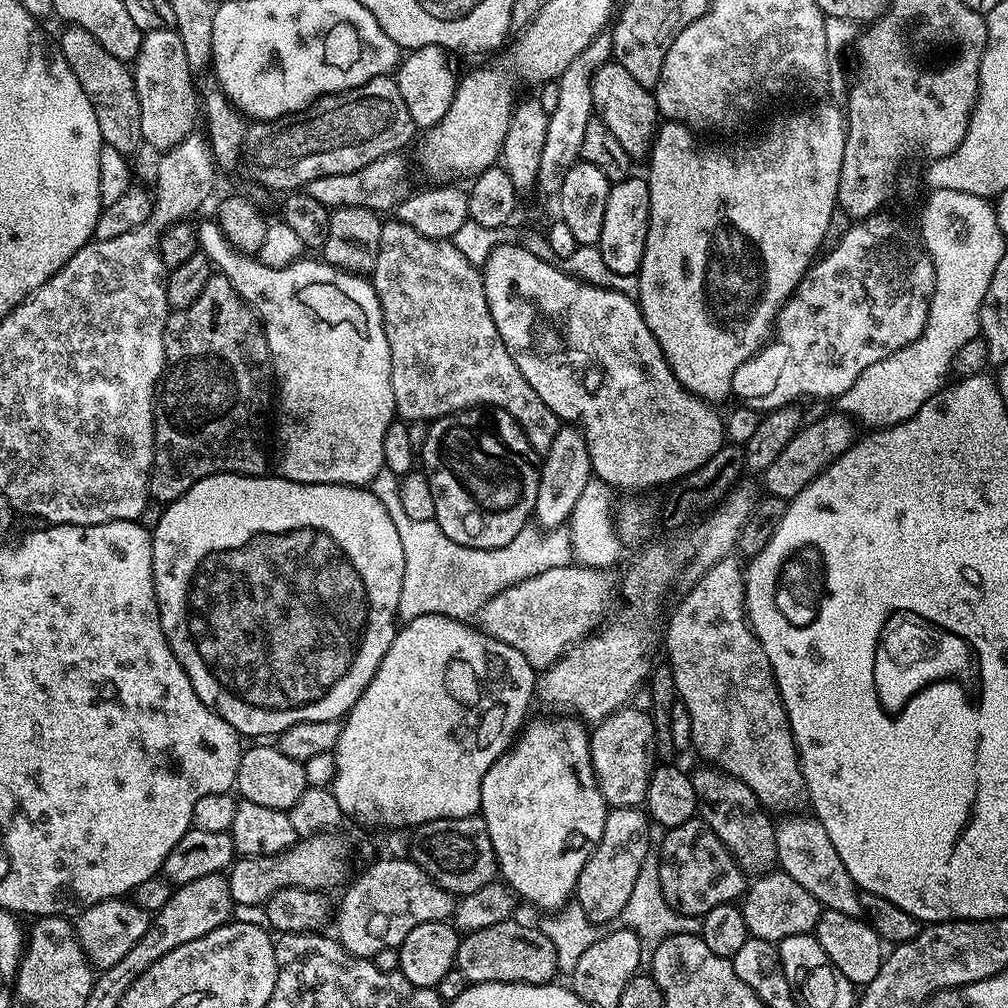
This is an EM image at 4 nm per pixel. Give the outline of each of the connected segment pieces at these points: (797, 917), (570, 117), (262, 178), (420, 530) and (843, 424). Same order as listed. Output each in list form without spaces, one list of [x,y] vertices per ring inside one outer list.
[[[779,870],[757,876],[747,885],[739,905],[742,918],[746,918],[749,937],[757,936],[763,940],[779,942],[791,936],[807,936],[815,929],[822,911],[810,890],[798,886],[790,874]]]
[[[597,34],[593,41],[566,66],[558,81],[558,106],[548,113],[546,126],[546,146],[542,146],[539,183],[559,186],[566,170],[580,160],[582,134],[586,132],[586,122],[594,119],[592,107],[592,79],[594,74],[612,60],[612,38],[608,34]]]
[[[385,74],[357,88],[321,96],[302,112],[253,123],[246,134],[242,164],[262,187],[277,188],[284,194],[323,176],[350,174],[376,159],[399,153],[413,143],[417,132],[395,79]]]
[[[409,518],[404,520],[404,532],[398,532],[398,538],[403,552],[403,578],[397,617],[404,622],[438,615],[469,623],[502,590],[547,570],[567,568],[574,560],[570,529],[566,526],[546,529],[529,522],[506,546],[472,548],[447,538],[435,519]]]
[[[845,414],[835,415],[824,416],[821,420],[814,421],[813,424],[805,423],[798,435],[790,438],[790,446],[786,446],[786,450],[782,450],[782,454],[778,454],[778,458],[774,458],[774,462],[770,462],[770,466],[763,469],[764,484],[768,487],[767,495],[777,496],[787,501],[791,500],[853,444],[853,417]]]

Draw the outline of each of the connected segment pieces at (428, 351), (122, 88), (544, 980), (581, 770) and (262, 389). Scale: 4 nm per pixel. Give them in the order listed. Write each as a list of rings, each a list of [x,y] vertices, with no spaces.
[[[395,218],[385,219],[378,242],[378,262],[370,279],[372,289],[378,294],[386,342],[390,346],[390,382],[394,386],[396,416],[401,421],[431,422],[465,408],[501,408],[518,422],[536,453],[545,454],[550,450],[562,422],[538,398],[534,386],[522,378],[522,370],[510,358],[510,350],[506,350],[502,334],[494,326],[481,269],[466,262],[451,240],[431,240],[426,234],[418,234],[414,226],[406,226]]]
[[[71,26],[63,30],[65,32],[60,37],[58,36],[60,52],[66,58],[70,70],[74,70],[74,78],[78,78],[78,86],[86,90],[88,104],[94,106],[92,119],[98,122],[101,141],[114,146],[114,150],[118,150],[122,155],[131,157],[132,152],[142,148],[142,114],[138,110],[138,90],[132,77],[132,68],[125,61],[114,58],[114,54],[110,54],[110,50],[106,50],[106,46],[102,46],[102,42],[94,38],[94,34]]]
[[[518,920],[498,922],[498,926],[474,930],[461,939],[454,967],[466,974],[469,984],[550,984],[557,979],[560,967],[554,942],[539,927],[532,925],[531,928],[528,924],[519,924]]]
[[[572,719],[525,723],[494,766],[486,770],[486,778],[482,778],[479,815],[486,822],[499,875],[521,901],[529,900],[544,908],[540,910],[567,905],[564,903],[575,893],[578,874],[582,874],[582,866],[586,866],[596,843],[602,838],[602,826],[608,817],[609,805],[604,802],[596,772],[592,769],[589,729],[584,729],[579,719]]]
[[[214,274],[210,282],[206,282],[206,290],[198,294],[195,302],[186,311],[176,310],[169,315],[164,327],[164,375],[156,389],[156,398],[152,405],[152,471],[149,474],[148,495],[155,499],[160,506],[167,506],[179,496],[184,496],[198,482],[211,476],[220,476],[223,472],[231,472],[237,476],[262,476],[269,471],[268,456],[264,453],[264,420],[260,415],[264,412],[264,403],[268,400],[268,384],[264,379],[269,379],[272,372],[272,361],[268,355],[268,343],[264,337],[264,325],[260,323],[255,312],[230,286],[225,276]]]

